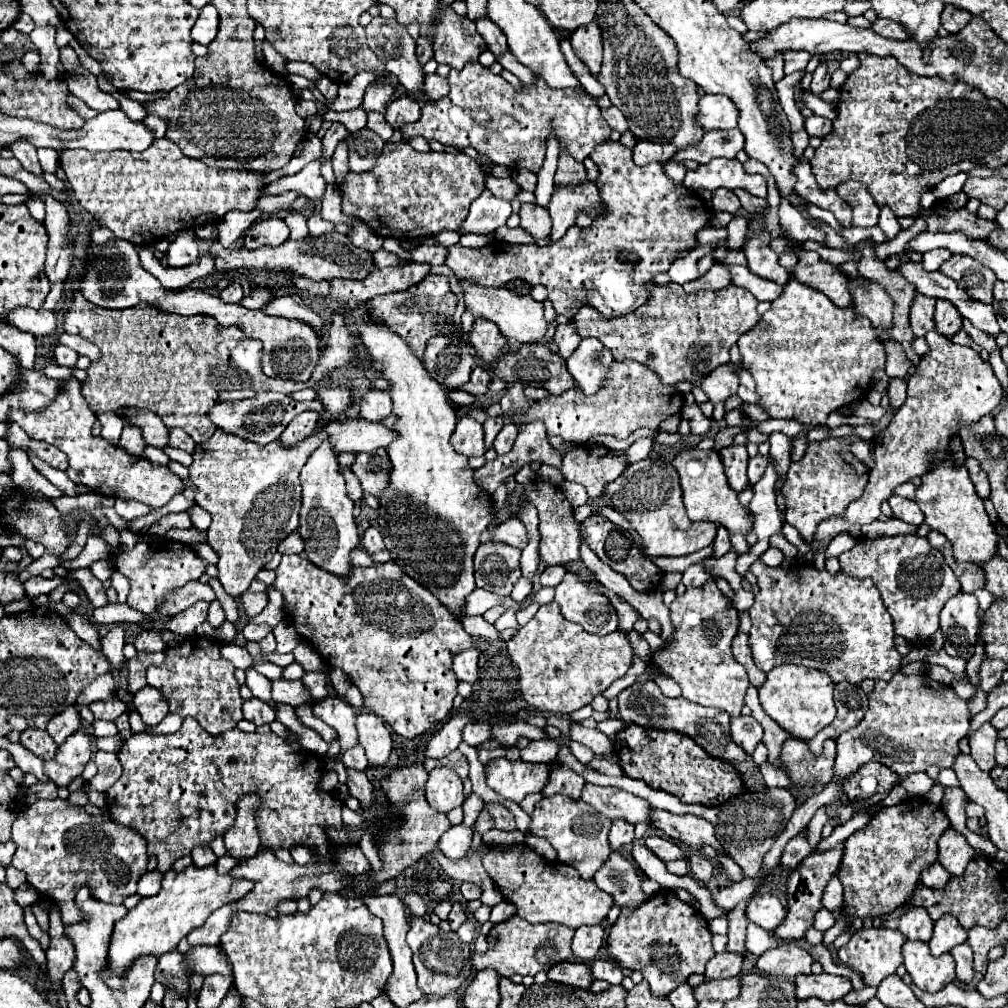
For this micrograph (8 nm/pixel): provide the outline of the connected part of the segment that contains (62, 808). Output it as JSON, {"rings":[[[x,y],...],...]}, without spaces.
{"rings":[[[38,800],[36,804],[22,806],[18,812],[18,818],[12,826],[12,840],[16,842],[16,854],[12,858],[12,866],[26,874],[26,880],[30,886],[38,890],[44,900],[50,900],[58,904],[62,914],[62,924],[78,924],[84,922],[82,910],[74,904],[76,892],[82,886],[90,888],[90,894],[108,904],[124,904],[124,900],[132,894],[136,894],[136,884],[140,876],[148,870],[148,852],[146,852],[146,840],[136,830],[116,824],[112,818],[106,816],[90,816],[84,808],[70,804],[68,800]]]}

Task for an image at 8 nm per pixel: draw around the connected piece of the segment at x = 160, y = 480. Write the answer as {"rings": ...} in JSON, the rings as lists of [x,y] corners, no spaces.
{"rings":[[[70,376],[60,380],[58,396],[38,412],[28,412],[22,408],[8,410],[8,422],[18,424],[32,440],[42,440],[46,444],[54,444],[68,456],[68,478],[76,484],[86,484],[94,492],[112,498],[136,500],[148,504],[152,510],[166,506],[176,494],[184,492],[184,482],[168,470],[168,466],[154,464],[148,458],[126,454],[122,448],[108,444],[104,438],[92,436],[92,426],[96,414],[86,406],[86,400],[80,394],[80,382]]]}

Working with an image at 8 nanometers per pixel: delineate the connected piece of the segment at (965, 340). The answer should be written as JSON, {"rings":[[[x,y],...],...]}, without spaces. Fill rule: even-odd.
{"rings":[[[960,330],[958,334],[954,334],[954,336],[952,336],[952,342],[954,342],[954,344],[960,344],[960,346],[968,346],[968,348],[972,348],[972,350],[976,350],[976,352],[982,350],[978,344],[974,344],[974,340],[972,340],[964,330]]]}

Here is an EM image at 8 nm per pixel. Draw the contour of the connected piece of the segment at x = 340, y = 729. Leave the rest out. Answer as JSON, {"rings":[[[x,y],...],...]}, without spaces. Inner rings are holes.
{"rings":[[[324,698],[322,702],[318,702],[318,706],[312,706],[312,712],[316,718],[320,718],[338,732],[340,752],[336,756],[327,755],[327,759],[334,762],[341,760],[346,750],[358,744],[358,734],[354,730],[354,718],[356,718],[354,708],[342,698]]]}

